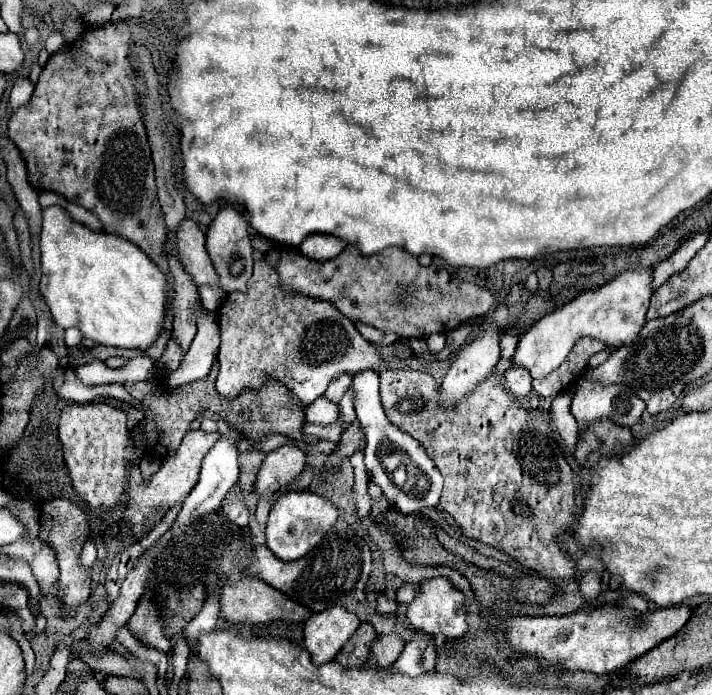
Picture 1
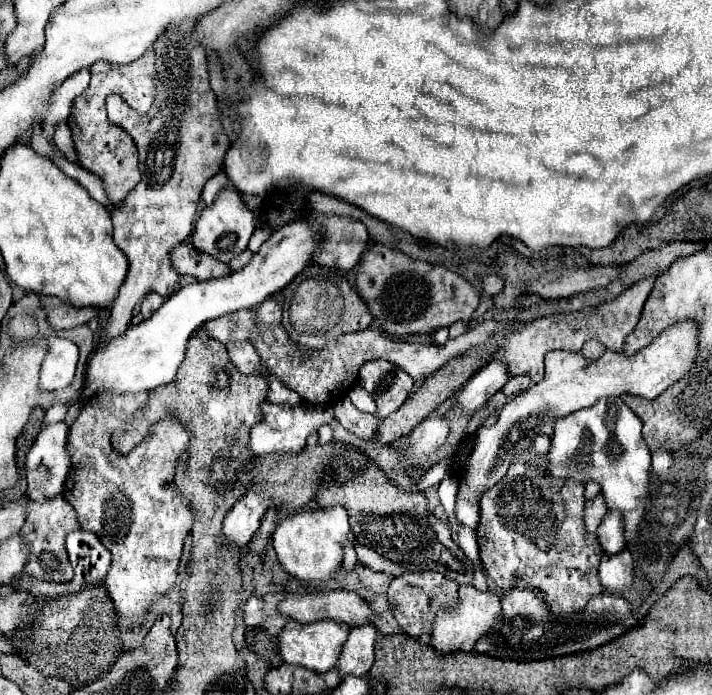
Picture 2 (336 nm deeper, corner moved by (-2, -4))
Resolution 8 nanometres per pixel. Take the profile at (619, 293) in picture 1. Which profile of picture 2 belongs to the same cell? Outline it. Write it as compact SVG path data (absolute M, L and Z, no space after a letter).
M492 360L486 366L482 366L470 382L466 382L454 396L456 396L456 408L462 412L474 412L482 404L486 404L502 386L510 380L510 374L506 370L508 366L500 360Z

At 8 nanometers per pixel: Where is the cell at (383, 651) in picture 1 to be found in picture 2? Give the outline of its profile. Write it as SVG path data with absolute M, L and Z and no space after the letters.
M372 624L356 626L352 628L344 650L340 654L340 660L336 668L340 670L340 676L354 674L354 676L368 676L372 664L374 664L374 642L376 642L376 628Z

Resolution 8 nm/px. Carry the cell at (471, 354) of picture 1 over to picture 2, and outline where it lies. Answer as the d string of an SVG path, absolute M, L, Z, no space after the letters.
M436 414L436 416L428 416L426 420L422 420L414 432L408 438L408 450L404 456L404 464L408 468L428 468L432 464L438 448L446 442L450 432L450 420L444 414Z

